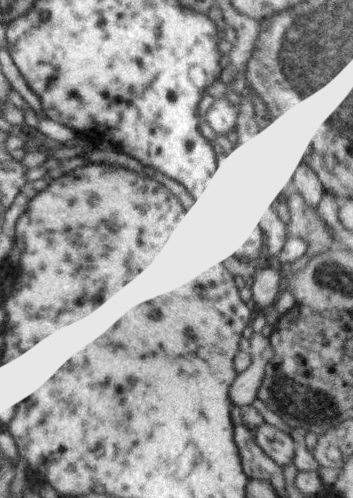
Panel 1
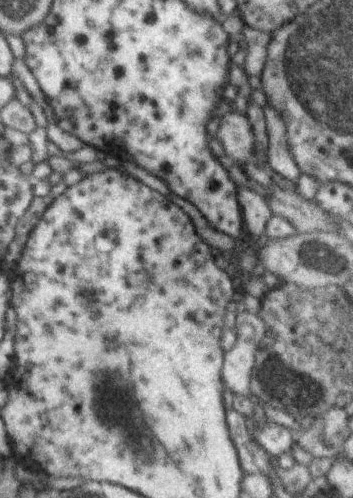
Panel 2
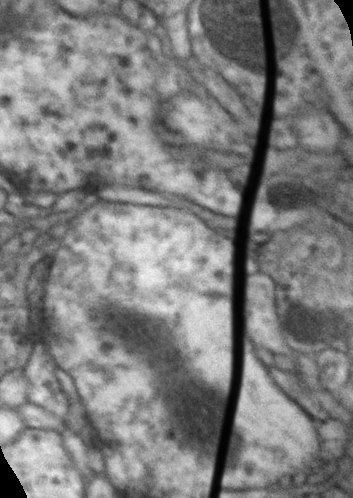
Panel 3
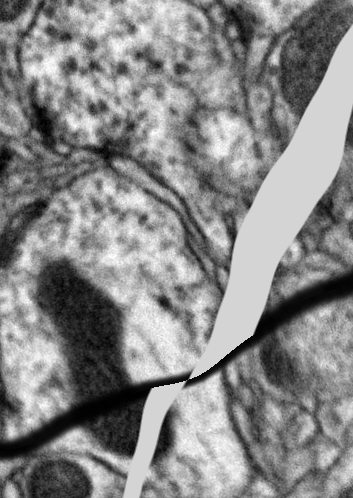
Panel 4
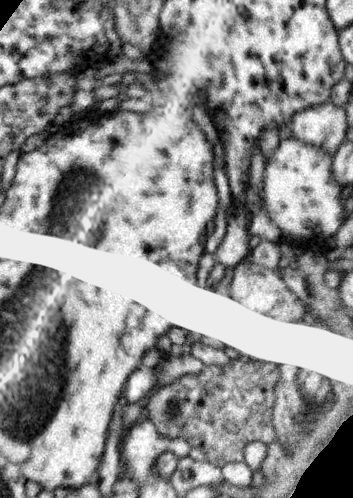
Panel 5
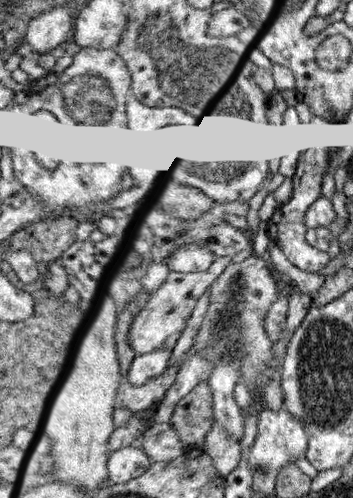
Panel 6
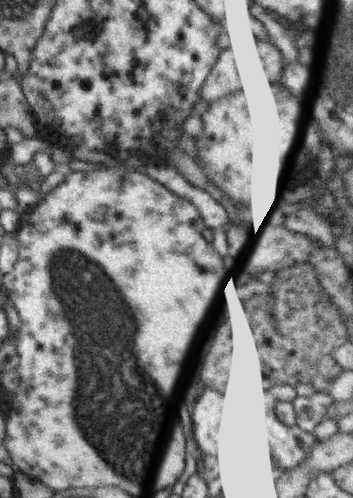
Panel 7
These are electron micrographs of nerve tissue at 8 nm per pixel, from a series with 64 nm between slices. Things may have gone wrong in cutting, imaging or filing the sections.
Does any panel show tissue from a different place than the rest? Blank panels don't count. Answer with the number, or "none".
6

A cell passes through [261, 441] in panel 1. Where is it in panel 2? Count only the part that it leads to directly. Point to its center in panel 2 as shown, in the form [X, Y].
[275, 440]

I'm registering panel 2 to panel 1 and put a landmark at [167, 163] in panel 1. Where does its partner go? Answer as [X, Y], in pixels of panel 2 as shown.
[177, 181]

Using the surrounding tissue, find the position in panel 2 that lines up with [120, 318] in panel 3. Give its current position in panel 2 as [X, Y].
[81, 280]

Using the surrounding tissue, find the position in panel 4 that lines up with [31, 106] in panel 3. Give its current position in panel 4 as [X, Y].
[85, 53]

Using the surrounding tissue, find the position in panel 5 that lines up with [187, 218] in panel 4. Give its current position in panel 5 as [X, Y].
[223, 212]

